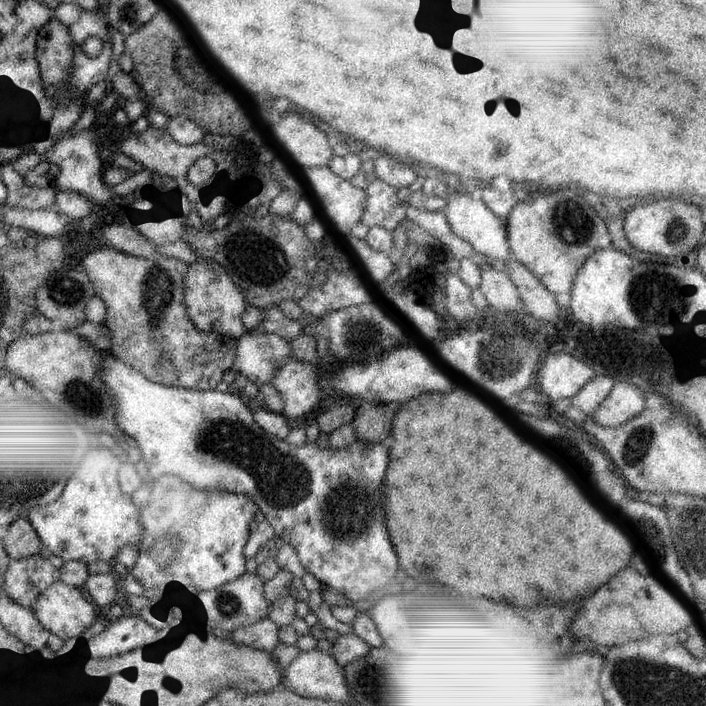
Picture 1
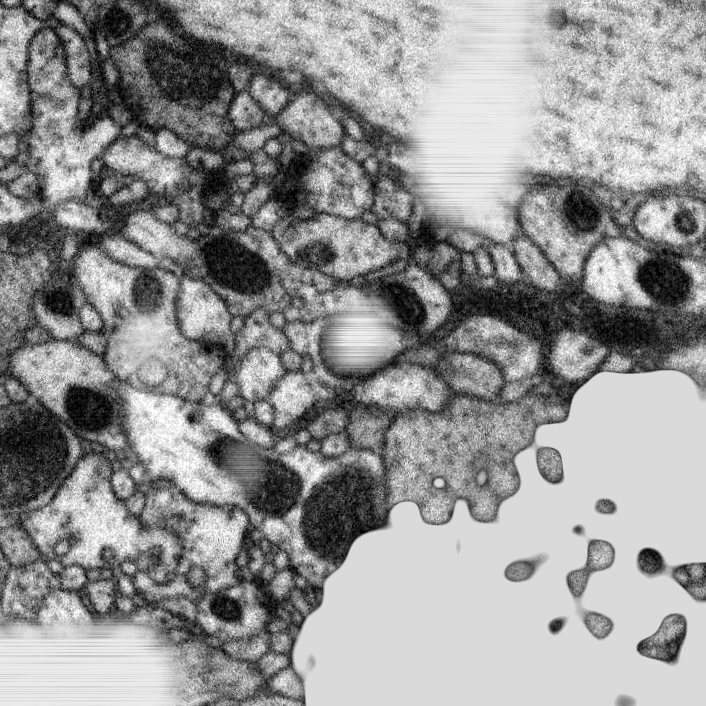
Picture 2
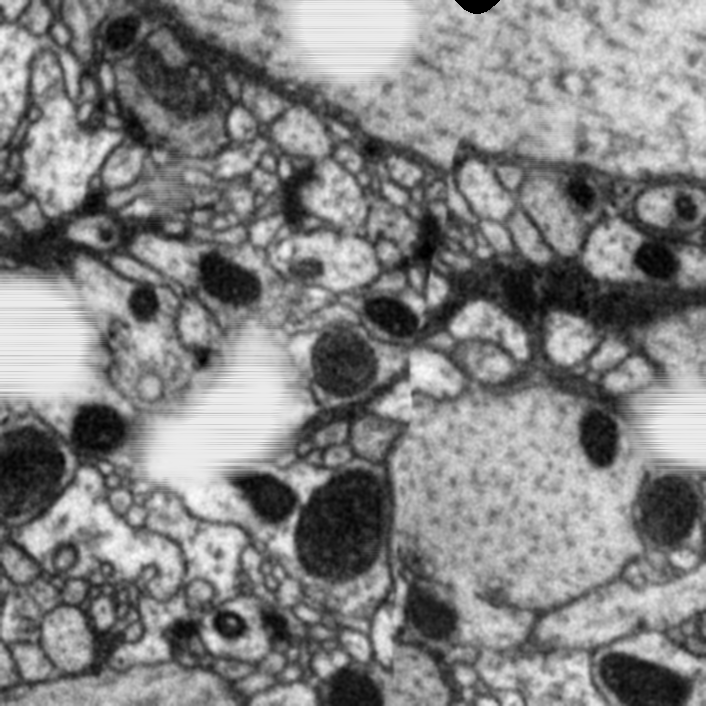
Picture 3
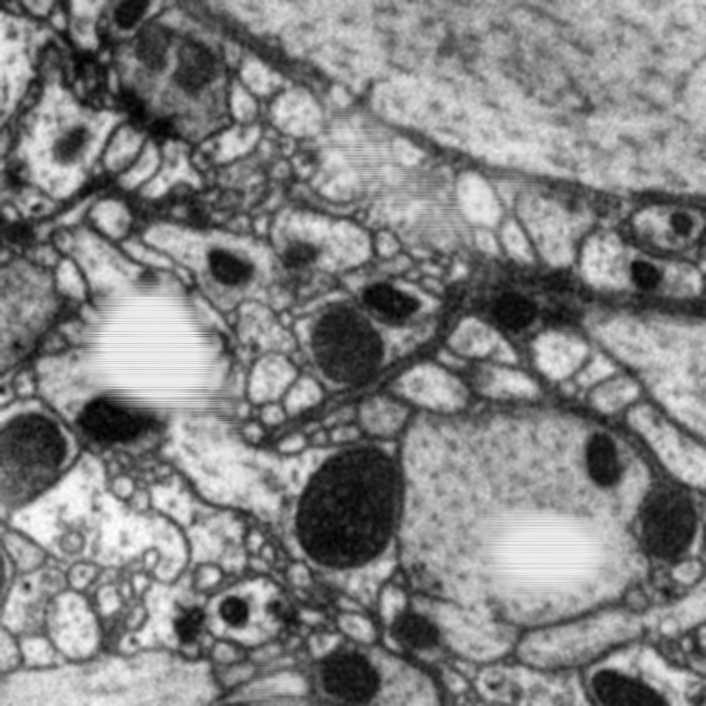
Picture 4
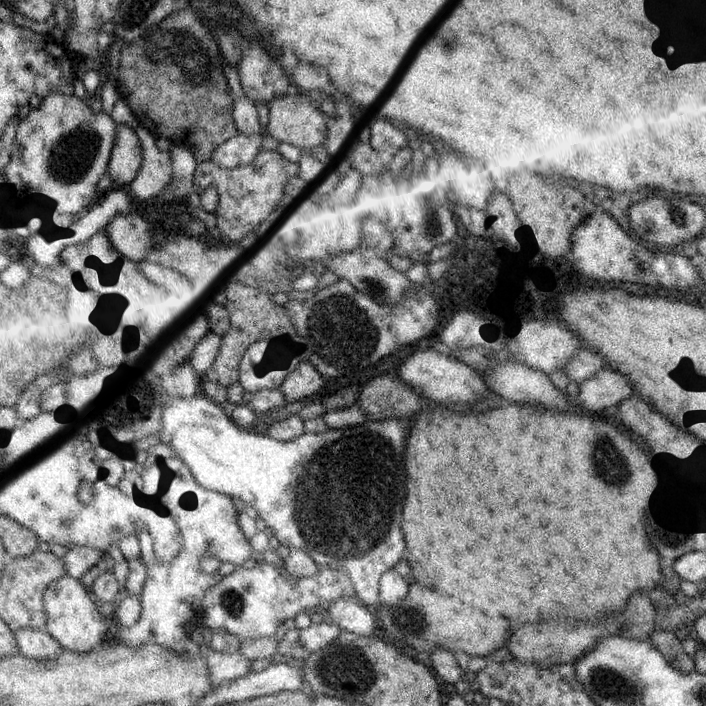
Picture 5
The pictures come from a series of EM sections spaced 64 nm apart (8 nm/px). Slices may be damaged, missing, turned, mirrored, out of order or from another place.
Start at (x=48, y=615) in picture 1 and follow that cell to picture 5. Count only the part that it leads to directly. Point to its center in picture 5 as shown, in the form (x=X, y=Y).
(x=76, y=624)

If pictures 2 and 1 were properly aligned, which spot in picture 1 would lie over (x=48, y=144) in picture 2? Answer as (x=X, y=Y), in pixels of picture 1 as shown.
(x=58, y=135)

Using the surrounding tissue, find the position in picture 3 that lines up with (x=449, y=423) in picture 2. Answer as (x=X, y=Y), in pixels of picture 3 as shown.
(x=452, y=407)

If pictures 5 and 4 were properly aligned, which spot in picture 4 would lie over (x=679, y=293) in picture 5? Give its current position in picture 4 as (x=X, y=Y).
(x=679, y=300)

